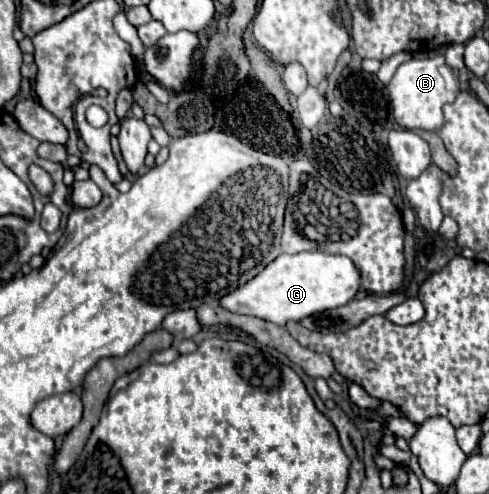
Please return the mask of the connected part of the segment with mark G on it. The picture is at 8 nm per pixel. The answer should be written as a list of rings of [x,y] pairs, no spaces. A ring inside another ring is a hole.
[[[302,251],[302,253],[294,253],[294,255],[282,253],[252,281],[238,287],[234,293],[222,297],[220,305],[232,313],[254,315],[254,317],[260,317],[264,321],[272,321],[272,323],[284,327],[288,319],[300,321],[302,317],[308,317],[312,313],[320,313],[326,309],[336,309],[340,305],[346,305],[348,301],[354,299],[354,295],[360,291],[360,287],[362,287],[362,277],[358,273],[358,267],[346,255],[330,255],[330,253],[322,253],[322,251]]]

